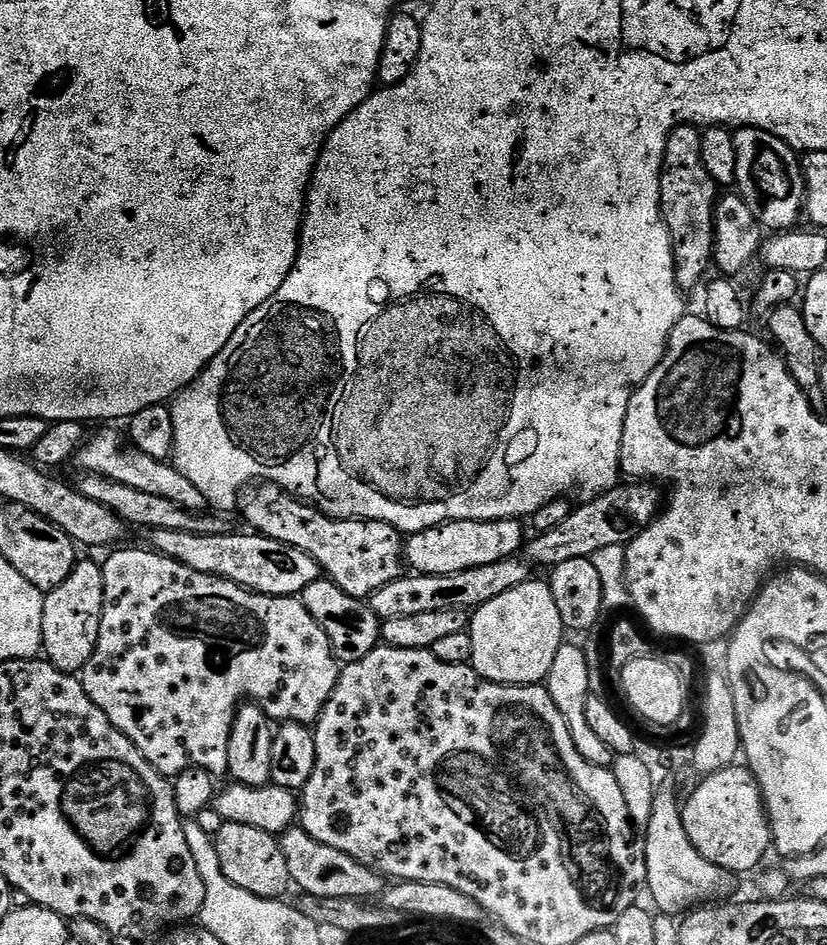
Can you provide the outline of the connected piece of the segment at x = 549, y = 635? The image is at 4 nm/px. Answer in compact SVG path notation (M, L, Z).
M530 578L525 584L514 586L514 590L506 590L506 594L498 594L498 598L475 609L470 616L470 631L474 642L472 669L482 678L495 684L543 685L550 674L550 666L554 666L554 657L558 655L561 644L566 640L566 629L562 622L562 614L558 614L554 594L550 594L543 579L536 578Z

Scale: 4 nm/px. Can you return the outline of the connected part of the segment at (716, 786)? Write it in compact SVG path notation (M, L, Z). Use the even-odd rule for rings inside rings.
M731 766L705 775L701 784L689 794L682 804L682 822L694 850L737 874L759 869L768 848L773 847L772 827L768 824L768 814L764 811L764 796L760 793L758 782L752 777L747 766Z

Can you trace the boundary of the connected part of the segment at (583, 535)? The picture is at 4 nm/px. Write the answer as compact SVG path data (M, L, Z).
M621 482L601 496L585 499L581 508L573 507L569 511L566 522L558 522L554 530L533 535L533 540L531 537L527 541L527 559L533 565L541 564L545 570L551 570L562 562L570 562L570 558L590 558L598 554L598 550L606 550L606 546L631 544L632 539L661 511L662 492L660 496L659 490L652 482Z

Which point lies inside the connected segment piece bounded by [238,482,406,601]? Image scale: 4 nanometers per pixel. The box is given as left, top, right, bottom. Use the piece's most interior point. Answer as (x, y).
(361, 556)

